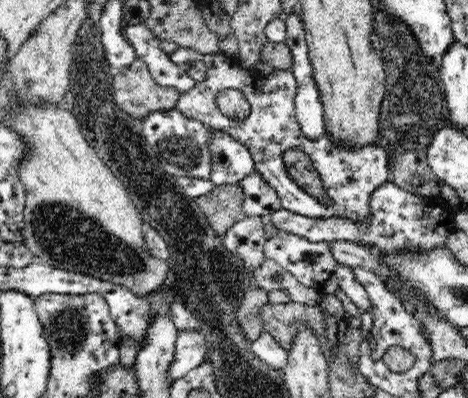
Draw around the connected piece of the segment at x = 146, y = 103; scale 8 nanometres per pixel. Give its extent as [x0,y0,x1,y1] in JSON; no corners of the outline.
[112,60,180,121]

